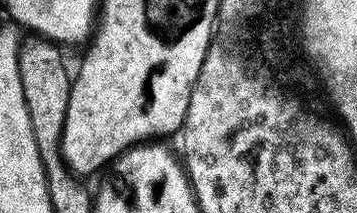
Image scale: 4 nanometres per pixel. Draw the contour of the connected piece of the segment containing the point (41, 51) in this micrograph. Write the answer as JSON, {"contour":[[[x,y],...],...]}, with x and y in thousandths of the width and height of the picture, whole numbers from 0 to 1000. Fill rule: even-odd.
{"contour":[[[92,174],[84,202],[62,197],[48,244],[48,300],[64,399],[64,479],[81,516],[98,681],[109,681],[118,746],[134,789],[174,779],[171,629],[188,549],[199,352],[182,338],[174,225],[123,178]]]}

